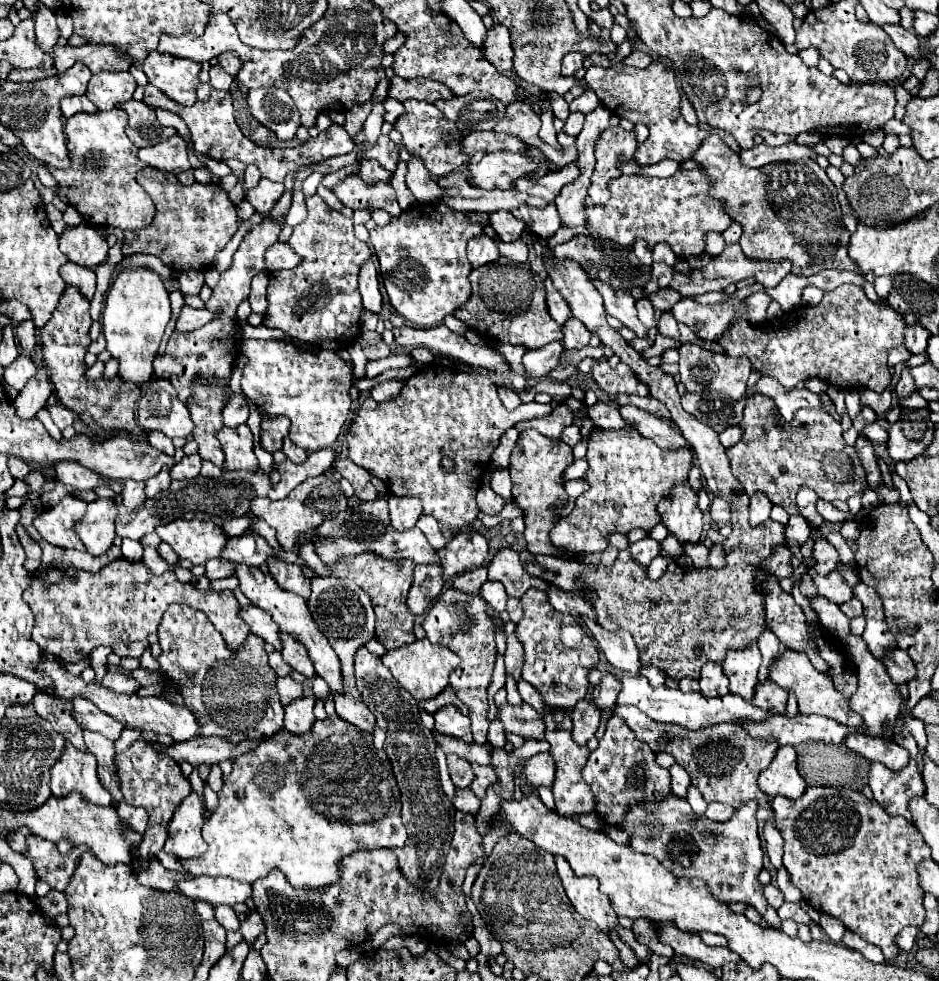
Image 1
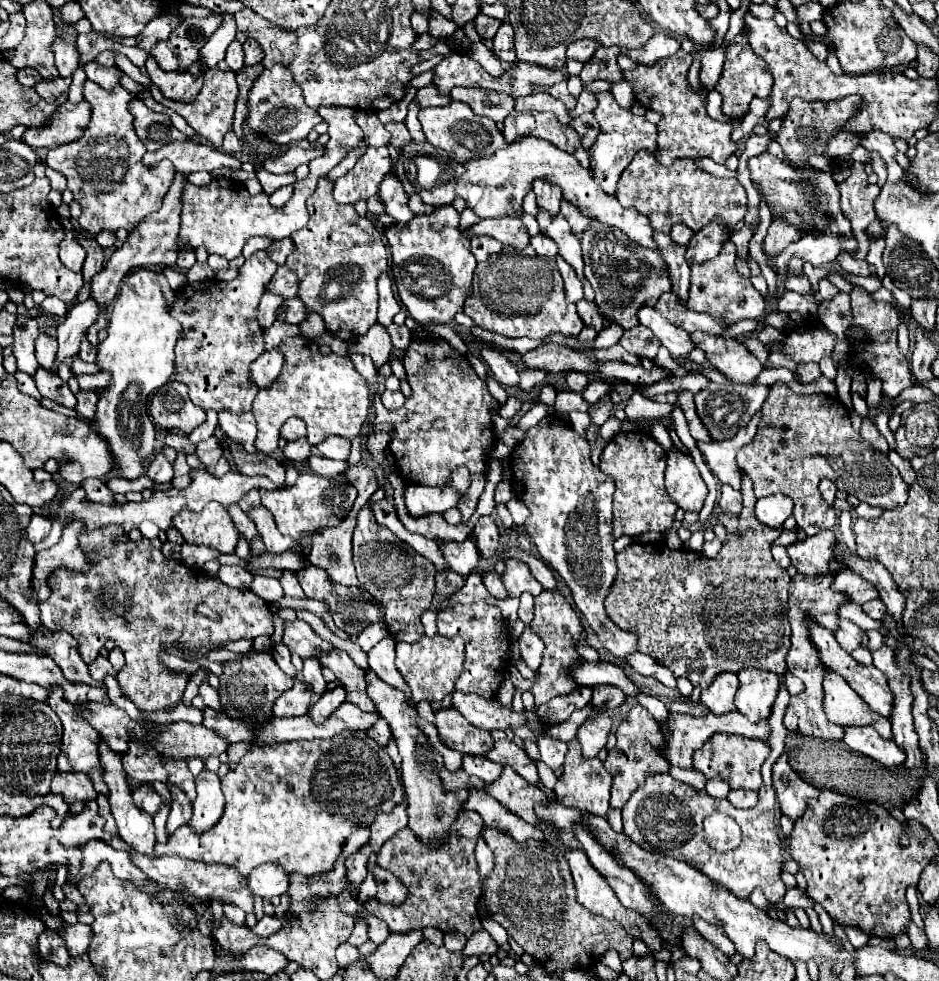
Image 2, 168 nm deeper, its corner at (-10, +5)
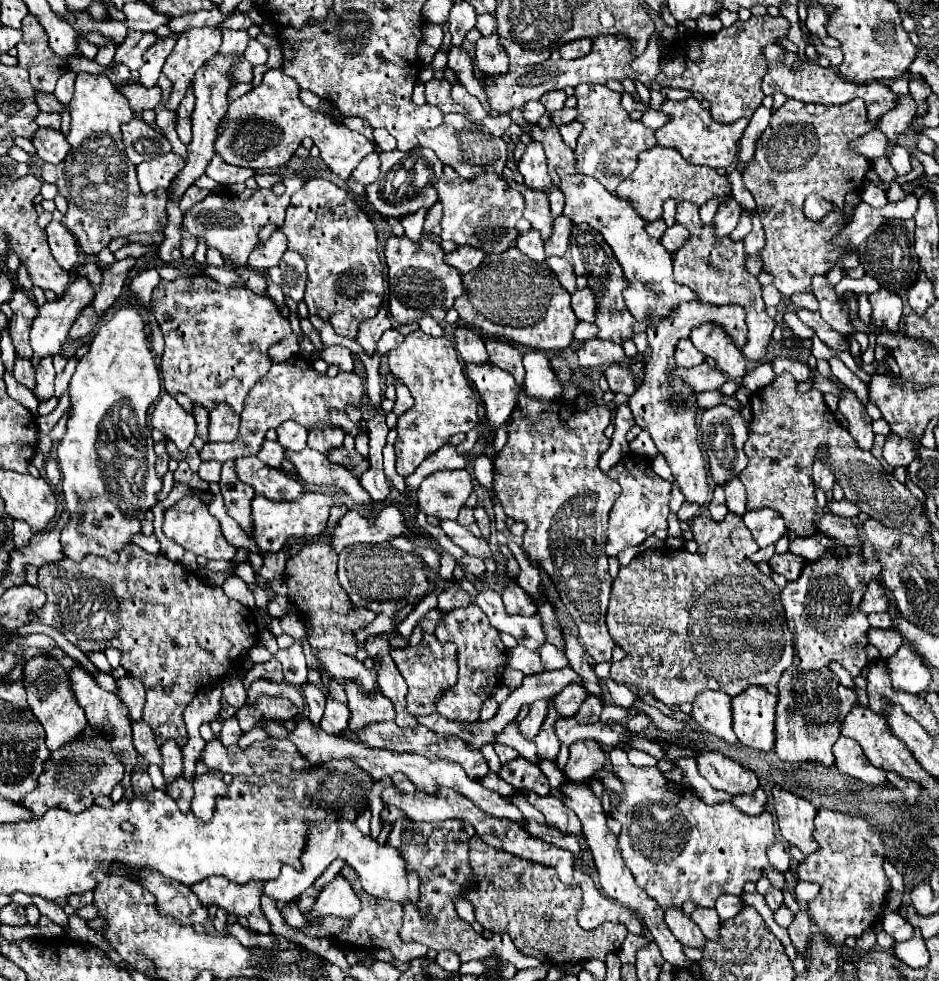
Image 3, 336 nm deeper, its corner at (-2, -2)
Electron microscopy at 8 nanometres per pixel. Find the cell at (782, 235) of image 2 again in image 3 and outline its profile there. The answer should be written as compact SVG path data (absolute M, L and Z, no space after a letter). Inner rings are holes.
M789 99L771 111L771 123L759 135L755 155L741 175L755 197L767 237L767 245L759 253L765 263L763 269L775 275L773 285L785 297L811 291L813 275L829 273L839 259L853 253L833 245L833 239L847 225L841 211L845 195L861 193L865 173L871 169L867 157L849 149L853 139L879 125L879 121L869 121L865 113L865 101L861 99L833 107ZM809 193L819 193L835 203L835 209L821 223L809 221L803 213L803 201Z

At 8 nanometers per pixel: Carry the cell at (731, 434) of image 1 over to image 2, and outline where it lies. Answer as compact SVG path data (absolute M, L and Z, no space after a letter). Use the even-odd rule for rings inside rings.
M758 412L751 422L741 428L734 438L722 442L697 442L699 452L703 454L705 462L709 464L709 468L713 470L713 474L723 482L733 486L735 490L739 490L741 486L741 472L737 466L736 455L737 452L752 442L755 434L757 433L757 426L761 419L761 412Z

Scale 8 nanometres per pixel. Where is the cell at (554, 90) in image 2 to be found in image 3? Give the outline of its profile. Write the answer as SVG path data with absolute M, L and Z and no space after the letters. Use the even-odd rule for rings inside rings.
M555 89L555 91L545 93L545 95L543 95L539 101L543 103L543 107L545 107L547 111L557 111L557 109L563 109L565 99L567 99L565 91L563 91L563 89Z

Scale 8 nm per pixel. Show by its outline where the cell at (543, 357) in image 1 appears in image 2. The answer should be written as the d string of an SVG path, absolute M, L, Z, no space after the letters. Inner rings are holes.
M529 368L529 370L523 370L519 376L521 376L521 380L519 380L519 388L523 388L523 390L531 390L531 388L535 388L535 386L539 386L539 384L543 384L545 382L545 378L547 378L547 370L537 370L537 368Z

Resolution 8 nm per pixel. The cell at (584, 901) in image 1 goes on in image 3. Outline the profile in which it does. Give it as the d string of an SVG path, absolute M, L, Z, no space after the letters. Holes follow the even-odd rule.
M579 865L575 867L575 881L583 891L583 907L577 915L577 919L585 931L591 931L591 929L603 925L605 921L625 925L629 929L629 933L639 935L643 931L643 925L641 925L637 913L633 913L631 909L627 909L627 907L619 905L617 901L605 897L597 889L593 877L587 873L585 867L579 867Z

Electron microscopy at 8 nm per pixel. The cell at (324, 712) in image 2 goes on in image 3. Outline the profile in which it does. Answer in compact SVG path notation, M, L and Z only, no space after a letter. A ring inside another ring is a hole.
M327 699L327 707L325 707L325 715L321 719L321 729L325 733L339 733L345 731L349 723L349 707L335 701L335 699Z

